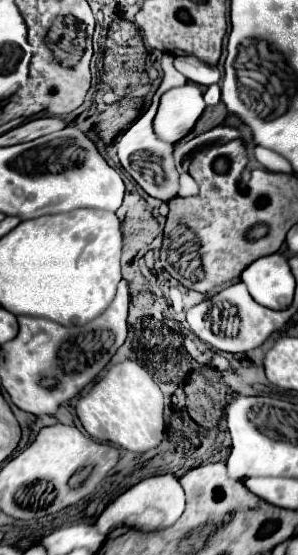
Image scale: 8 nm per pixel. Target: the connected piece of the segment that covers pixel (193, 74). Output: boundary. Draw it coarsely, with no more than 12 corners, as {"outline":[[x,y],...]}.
{"outline":[[176,56],[174,66],[200,86],[220,80],[216,66],[196,56]]}

